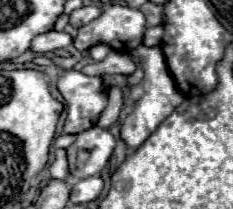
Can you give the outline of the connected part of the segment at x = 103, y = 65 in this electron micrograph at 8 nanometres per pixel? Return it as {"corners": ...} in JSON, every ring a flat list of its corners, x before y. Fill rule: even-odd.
{"corners":[[114,50,104,60,92,62,82,68,82,72,86,72,88,76,106,76,106,74,126,74,128,76,134,70,136,70,136,64,132,62,132,58,128,54,114,52]]}

